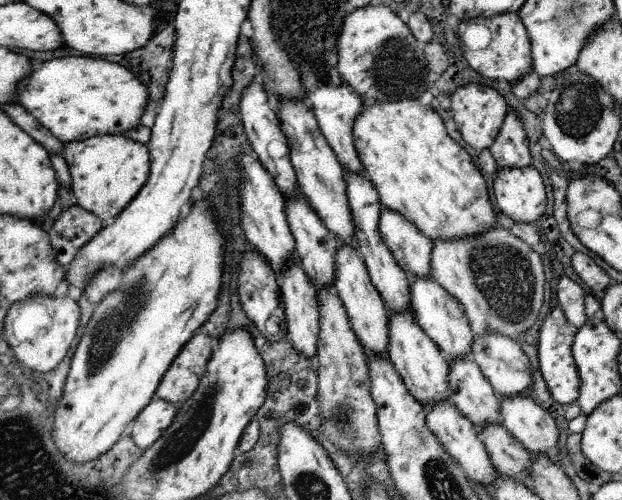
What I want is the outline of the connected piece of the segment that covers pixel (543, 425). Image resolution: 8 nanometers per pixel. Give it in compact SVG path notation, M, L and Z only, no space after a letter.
M529 396L501 397L501 424L532 456L554 456L563 448L550 413Z

